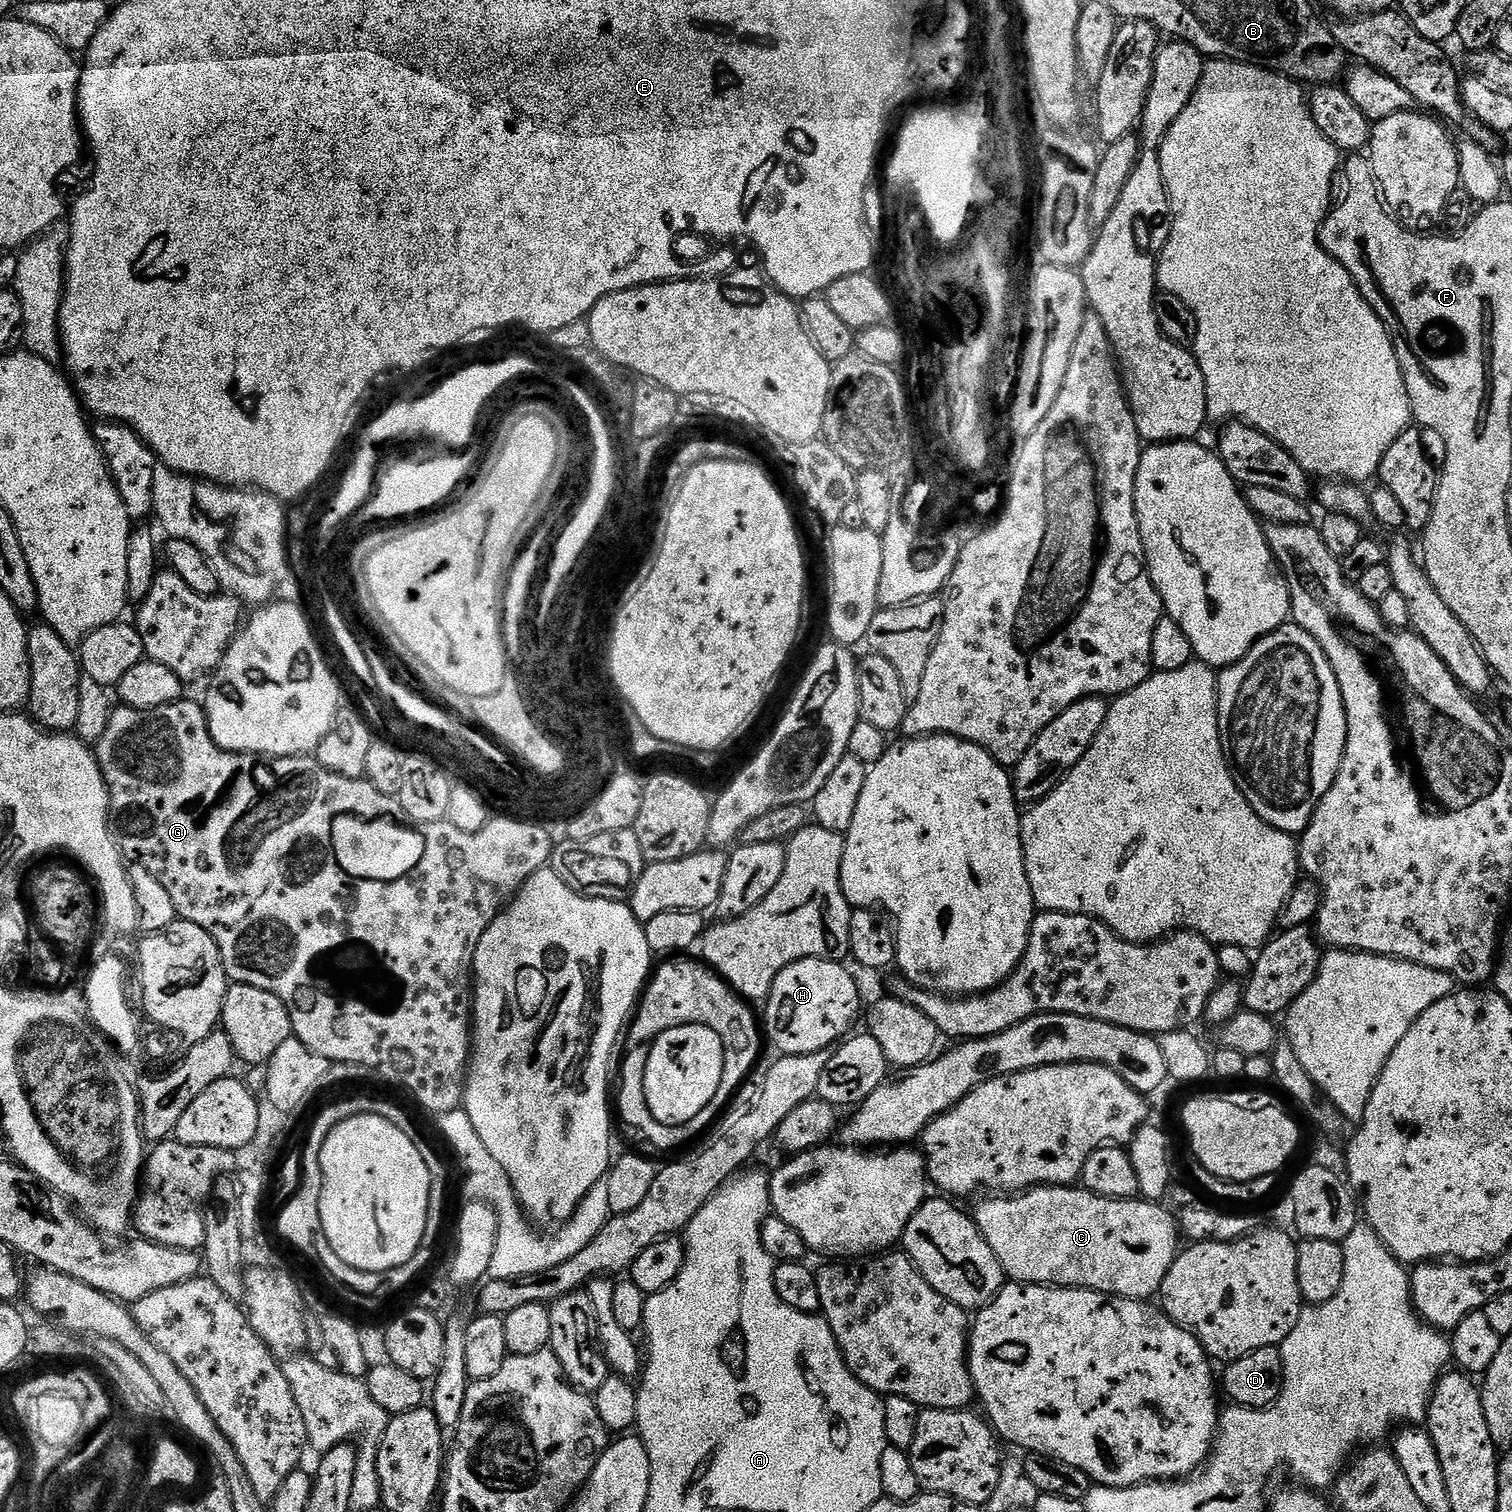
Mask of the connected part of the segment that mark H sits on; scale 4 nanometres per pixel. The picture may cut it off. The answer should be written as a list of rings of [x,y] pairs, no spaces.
[[[806,958],[786,966],[786,970],[774,978],[763,1005],[762,1028],[770,1043],[785,1056],[814,1054],[823,1048],[832,1048],[853,1031],[852,1023],[860,1012],[860,988],[844,966],[838,960]]]

